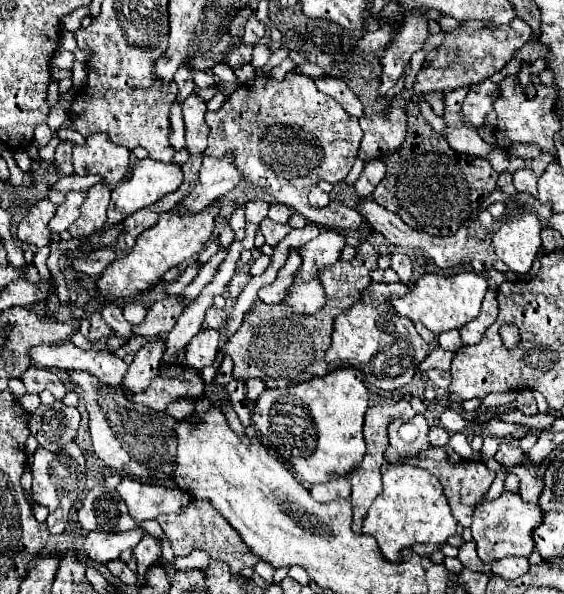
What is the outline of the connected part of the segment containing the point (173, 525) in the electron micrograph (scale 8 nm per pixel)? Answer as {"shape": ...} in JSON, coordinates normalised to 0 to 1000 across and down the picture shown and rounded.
{"shape":[[[342,840],[332,860],[317,867],[282,867],[278,877],[293,894],[310,934],[335,934],[342,924],[363,924],[374,941],[399,944],[410,955],[410,965],[427,965],[434,955],[456,951],[459,944],[456,934],[445,934],[445,924],[431,914],[431,907],[424,907],[424,897],[374,854],[374,847],[367,847],[367,840]]]}

